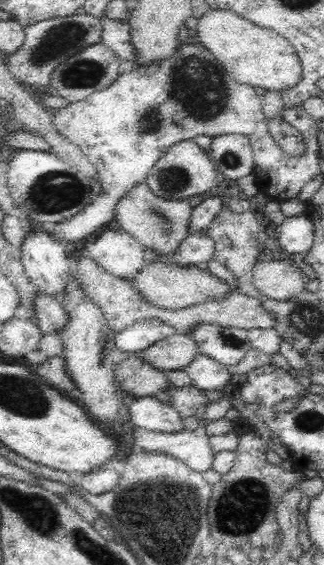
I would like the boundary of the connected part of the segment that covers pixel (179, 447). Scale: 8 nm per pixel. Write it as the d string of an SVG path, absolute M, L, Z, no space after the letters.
M132 428L132 451L148 454L162 454L174 458L194 472L206 472L212 467L214 453L210 450L208 434L204 428L195 432L173 433L146 431Z

